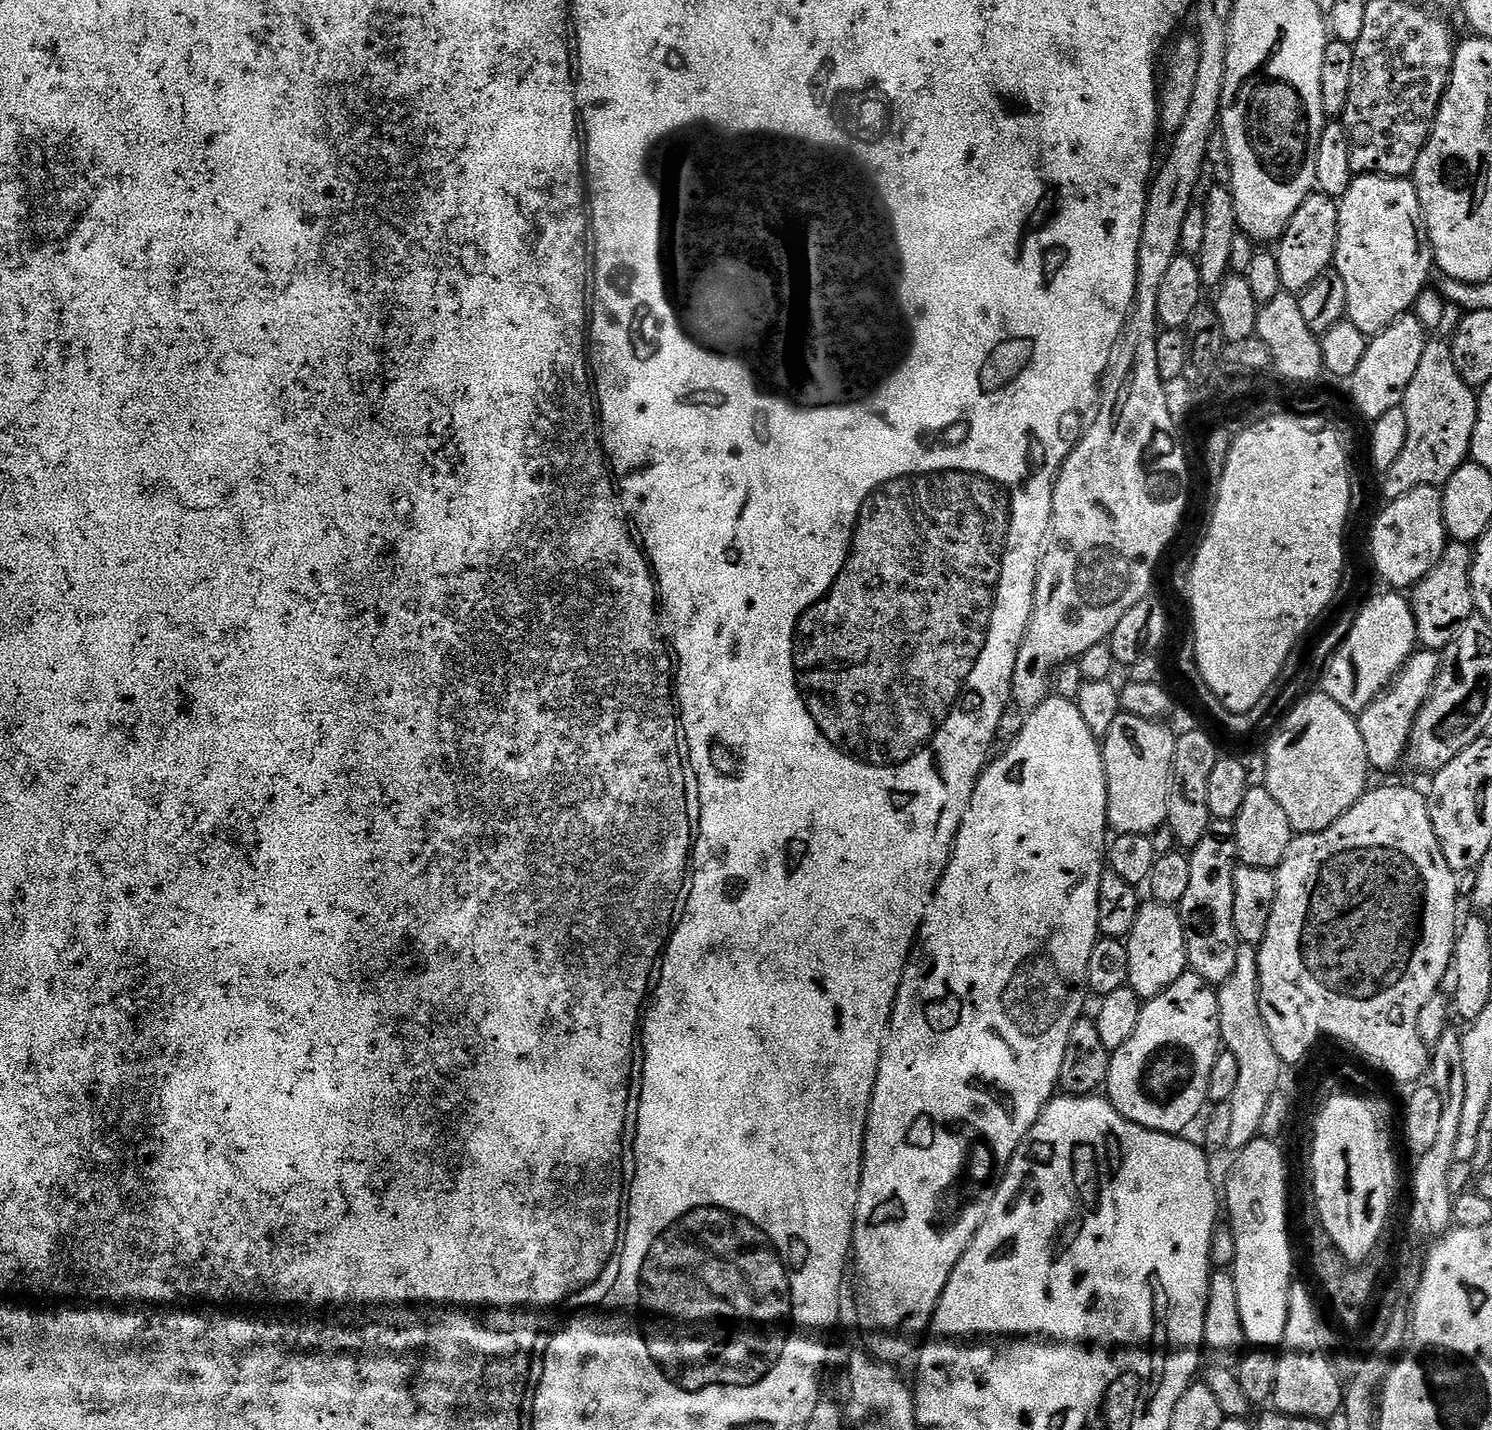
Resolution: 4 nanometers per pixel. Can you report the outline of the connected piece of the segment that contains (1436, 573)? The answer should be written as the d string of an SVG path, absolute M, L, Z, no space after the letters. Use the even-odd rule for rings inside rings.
M1459 542L1449 543L1442 558L1414 585L1410 592L1410 603L1414 622L1416 623L1416 639L1425 649L1443 650L1456 637L1456 630L1467 622L1476 612L1476 599L1472 593L1472 557L1473 549L1469 545Z

